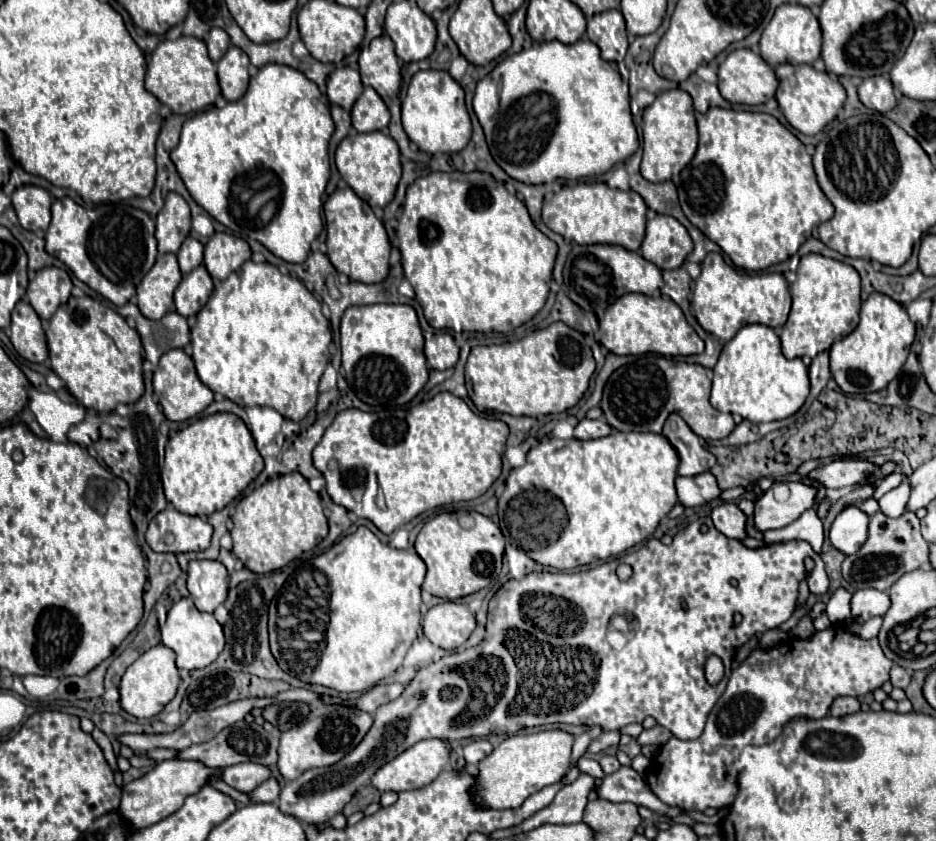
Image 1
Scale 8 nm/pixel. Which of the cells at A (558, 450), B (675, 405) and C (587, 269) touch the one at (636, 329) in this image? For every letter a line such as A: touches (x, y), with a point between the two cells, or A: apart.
A: apart
B: touches (652, 352)
C: touches (623, 295)

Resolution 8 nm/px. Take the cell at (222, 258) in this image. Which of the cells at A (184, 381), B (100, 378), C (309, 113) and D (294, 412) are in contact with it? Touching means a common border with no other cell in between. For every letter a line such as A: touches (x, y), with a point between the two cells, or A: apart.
A: apart
B: apart
C: touches (240, 235)
D: touches (234, 270)

